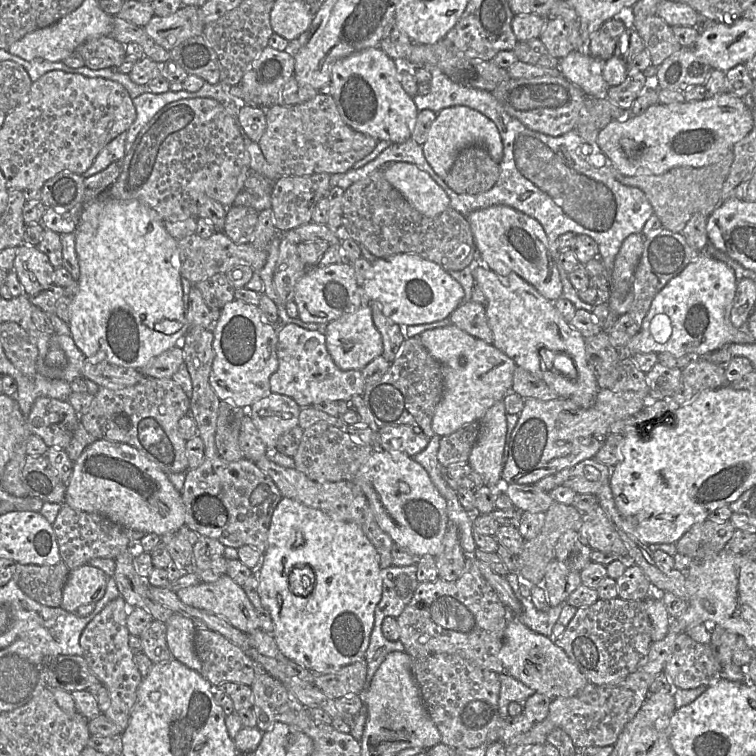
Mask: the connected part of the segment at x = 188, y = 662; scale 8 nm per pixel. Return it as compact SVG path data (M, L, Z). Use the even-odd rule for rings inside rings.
M173 614L166 622L166 639L173 659L202 673L201 661L194 647L196 626L192 620Z

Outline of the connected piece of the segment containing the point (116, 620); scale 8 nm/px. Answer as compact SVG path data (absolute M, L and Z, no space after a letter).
M119 595L110 601L84 628L80 646L90 670L109 693L109 706L102 712L118 729L120 735L126 730L137 690L143 679L135 664L135 655L129 647L126 620L130 606Z

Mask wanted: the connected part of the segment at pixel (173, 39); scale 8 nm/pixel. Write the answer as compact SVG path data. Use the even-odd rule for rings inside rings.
M185 6L166 17L153 16L144 26L146 33L165 50L203 34L205 25L199 18L199 7Z

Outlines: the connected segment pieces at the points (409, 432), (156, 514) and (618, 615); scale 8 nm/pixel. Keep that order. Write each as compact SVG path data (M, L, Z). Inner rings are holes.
M397 425L376 428L376 446L384 450L395 450L410 457L423 451L430 438L415 432L412 426Z
M95 440L81 453L74 462L64 503L88 513L100 514L128 531L141 531L163 536L185 525L182 494L175 489L168 475L136 448L121 442Z
M616 597L597 600L594 604L577 608L565 631L554 643L563 649L589 683L617 684L642 664L651 646L652 625L643 601Z

